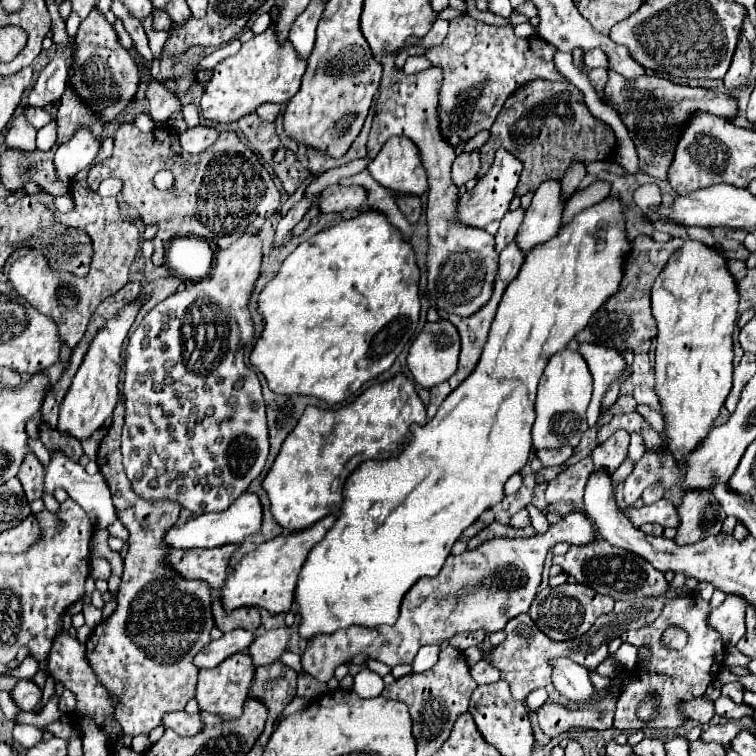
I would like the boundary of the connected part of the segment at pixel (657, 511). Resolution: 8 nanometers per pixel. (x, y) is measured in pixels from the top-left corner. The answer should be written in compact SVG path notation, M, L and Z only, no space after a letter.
M618 493L616 501L618 501L618 509L630 519L630 523L634 527L640 527L644 523L658 523L658 525L664 525L664 527L676 527L678 525L676 507L666 499L660 499L660 501L652 503L652 505L644 505L640 509L626 505L622 501L622 493Z

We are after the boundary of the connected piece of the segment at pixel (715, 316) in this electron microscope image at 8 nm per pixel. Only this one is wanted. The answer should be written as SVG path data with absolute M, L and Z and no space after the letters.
M686 241L678 251L674 251L652 287L652 313L658 323L654 391L662 407L666 449L676 461L680 461L708 437L720 407L732 389L732 331L738 319L738 289L734 277L726 269L726 259L700 241Z

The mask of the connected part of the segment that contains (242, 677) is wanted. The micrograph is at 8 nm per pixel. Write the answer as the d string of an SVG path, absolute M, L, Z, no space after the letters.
M238 653L220 663L214 669L200 669L198 683L196 683L196 701L200 711L220 715L222 719L236 719L242 715L244 701L248 699L248 689L254 677L254 663L250 663L250 655Z

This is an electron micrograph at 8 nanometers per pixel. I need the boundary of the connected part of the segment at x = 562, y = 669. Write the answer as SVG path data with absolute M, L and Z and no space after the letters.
M564 657L552 659L550 667L552 667L552 683L554 683L556 691L570 697L572 701L584 703L596 693L596 689L592 687L592 683L588 679L586 667L574 663L570 659L564 659Z

